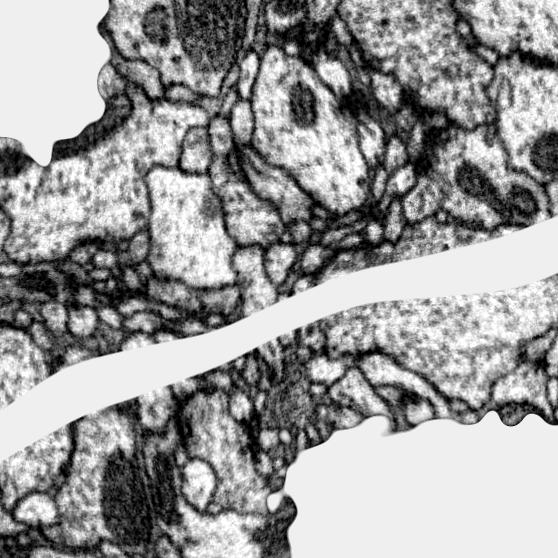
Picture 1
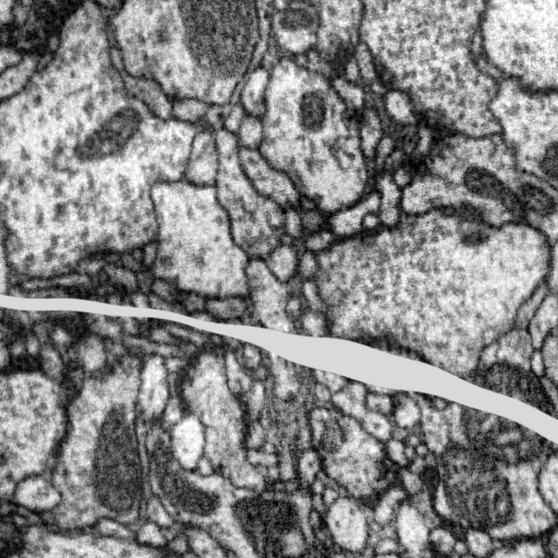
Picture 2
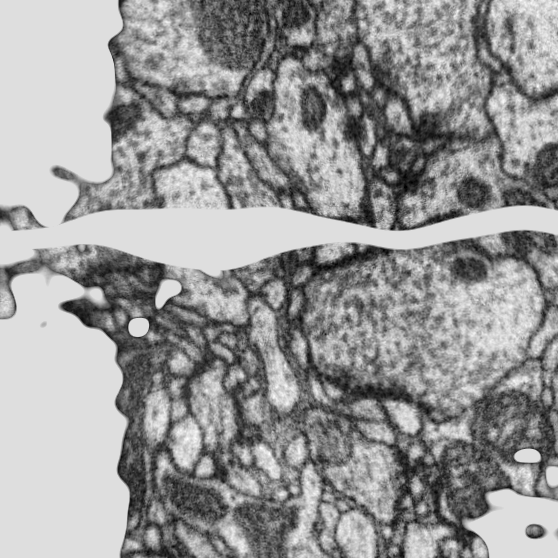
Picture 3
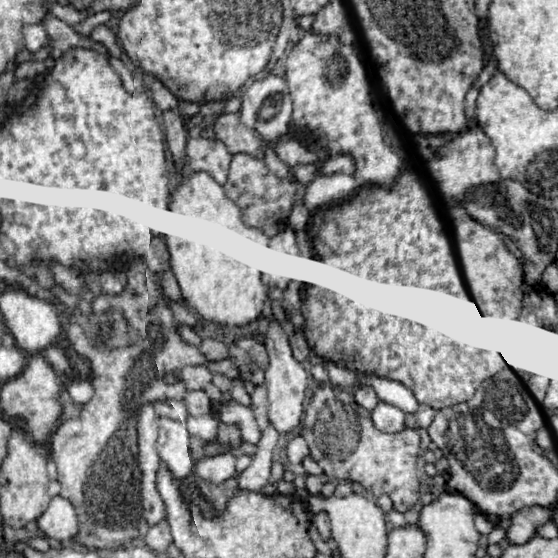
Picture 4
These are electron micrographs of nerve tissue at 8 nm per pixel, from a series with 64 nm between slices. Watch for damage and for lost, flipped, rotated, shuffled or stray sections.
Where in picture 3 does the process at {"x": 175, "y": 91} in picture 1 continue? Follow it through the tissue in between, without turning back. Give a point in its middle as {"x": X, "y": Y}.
{"x": 195, "y": 105}

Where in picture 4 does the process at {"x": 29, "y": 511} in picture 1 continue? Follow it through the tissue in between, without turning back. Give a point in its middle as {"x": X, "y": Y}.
{"x": 59, "y": 520}

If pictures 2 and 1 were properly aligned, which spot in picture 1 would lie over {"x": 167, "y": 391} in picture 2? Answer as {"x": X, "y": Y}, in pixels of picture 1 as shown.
{"x": 169, "y": 427}

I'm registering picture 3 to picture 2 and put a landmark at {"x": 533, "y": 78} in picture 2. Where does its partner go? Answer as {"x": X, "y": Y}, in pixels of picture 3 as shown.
{"x": 531, "y": 69}

